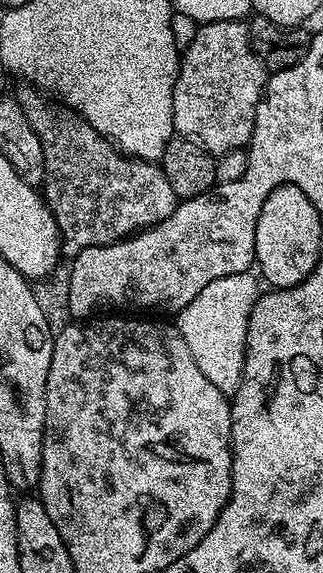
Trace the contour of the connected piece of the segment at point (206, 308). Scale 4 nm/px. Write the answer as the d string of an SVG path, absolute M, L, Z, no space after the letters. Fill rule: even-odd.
M242 271L209 281L209 285L177 313L179 332L185 337L185 345L189 345L189 353L193 353L193 361L197 361L197 369L228 397L234 396L243 376L249 313L261 294L254 278L254 274Z

